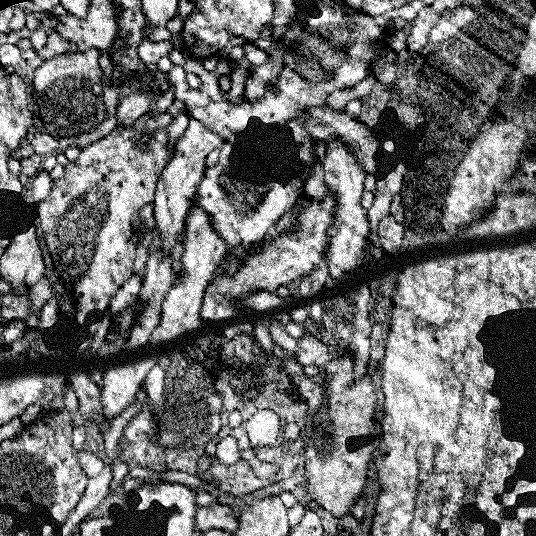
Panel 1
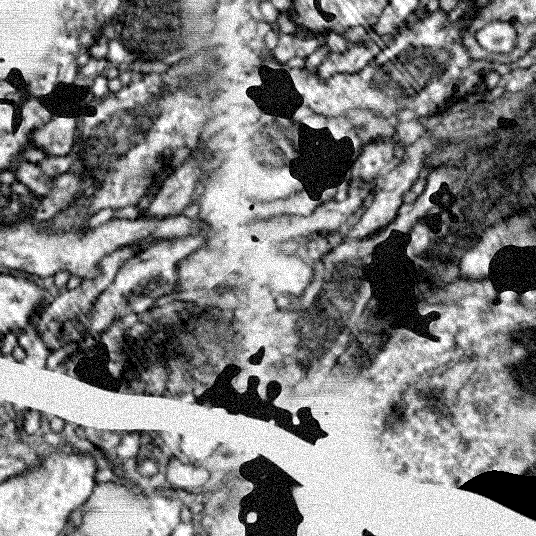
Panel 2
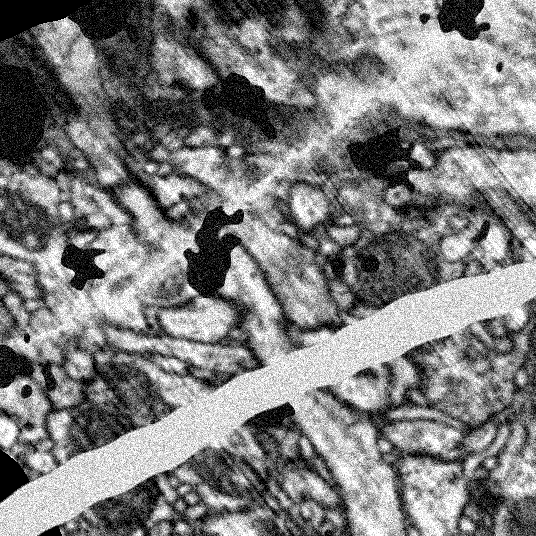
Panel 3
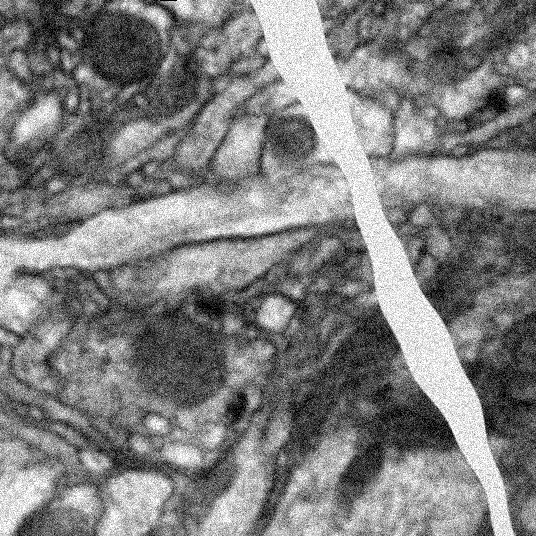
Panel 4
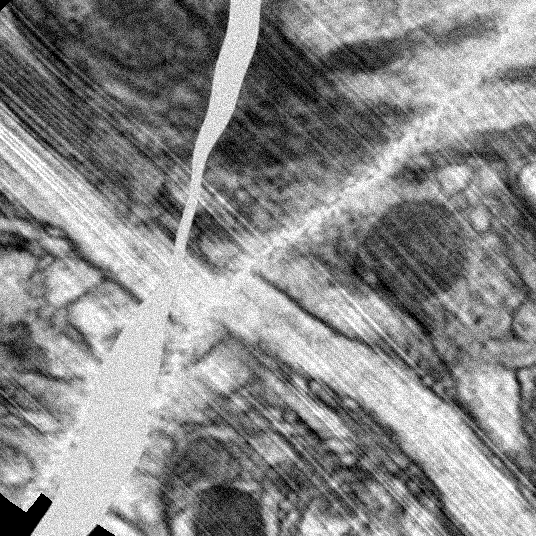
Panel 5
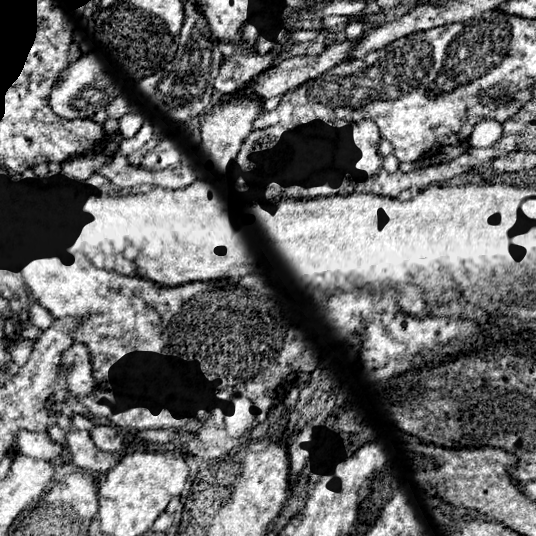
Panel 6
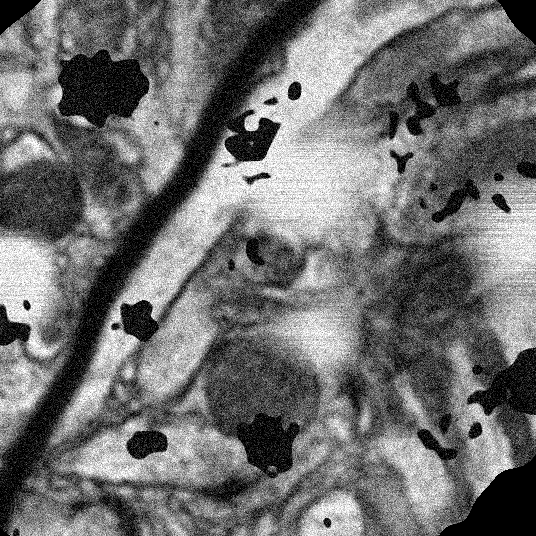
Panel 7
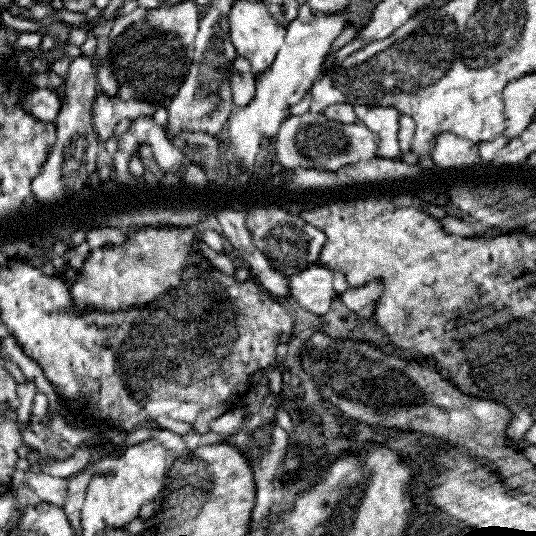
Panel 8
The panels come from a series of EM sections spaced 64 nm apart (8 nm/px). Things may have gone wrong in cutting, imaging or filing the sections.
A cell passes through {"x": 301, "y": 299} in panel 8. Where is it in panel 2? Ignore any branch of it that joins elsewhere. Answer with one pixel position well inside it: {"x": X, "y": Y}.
{"x": 289, "y": 276}

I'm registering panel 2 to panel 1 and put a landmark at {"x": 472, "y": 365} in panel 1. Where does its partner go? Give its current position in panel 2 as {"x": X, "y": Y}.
{"x": 423, "y": 423}

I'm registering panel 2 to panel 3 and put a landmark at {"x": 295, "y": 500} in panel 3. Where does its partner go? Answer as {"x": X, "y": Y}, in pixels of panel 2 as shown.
{"x": 68, "y": 179}

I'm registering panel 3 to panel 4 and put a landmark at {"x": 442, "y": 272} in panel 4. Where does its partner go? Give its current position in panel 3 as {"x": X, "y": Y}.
{"x": 204, "y": 121}

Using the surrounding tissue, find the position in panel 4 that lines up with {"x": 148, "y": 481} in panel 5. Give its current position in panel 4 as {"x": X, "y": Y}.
{"x": 201, "y": 30}

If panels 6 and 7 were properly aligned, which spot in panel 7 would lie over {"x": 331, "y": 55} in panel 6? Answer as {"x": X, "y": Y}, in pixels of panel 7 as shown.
{"x": 180, "y": 62}

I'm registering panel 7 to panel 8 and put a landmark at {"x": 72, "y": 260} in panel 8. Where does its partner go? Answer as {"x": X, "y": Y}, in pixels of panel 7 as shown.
{"x": 125, "y": 399}

